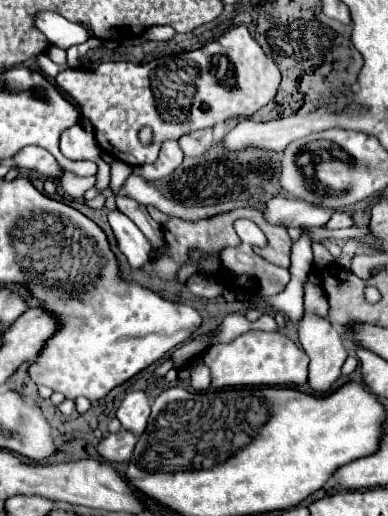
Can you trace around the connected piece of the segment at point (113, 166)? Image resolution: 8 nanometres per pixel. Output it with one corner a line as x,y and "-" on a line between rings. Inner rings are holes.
115,160
110,164
110,187
113,195
117,197
123,189
126,178
133,172
133,167
122,161

